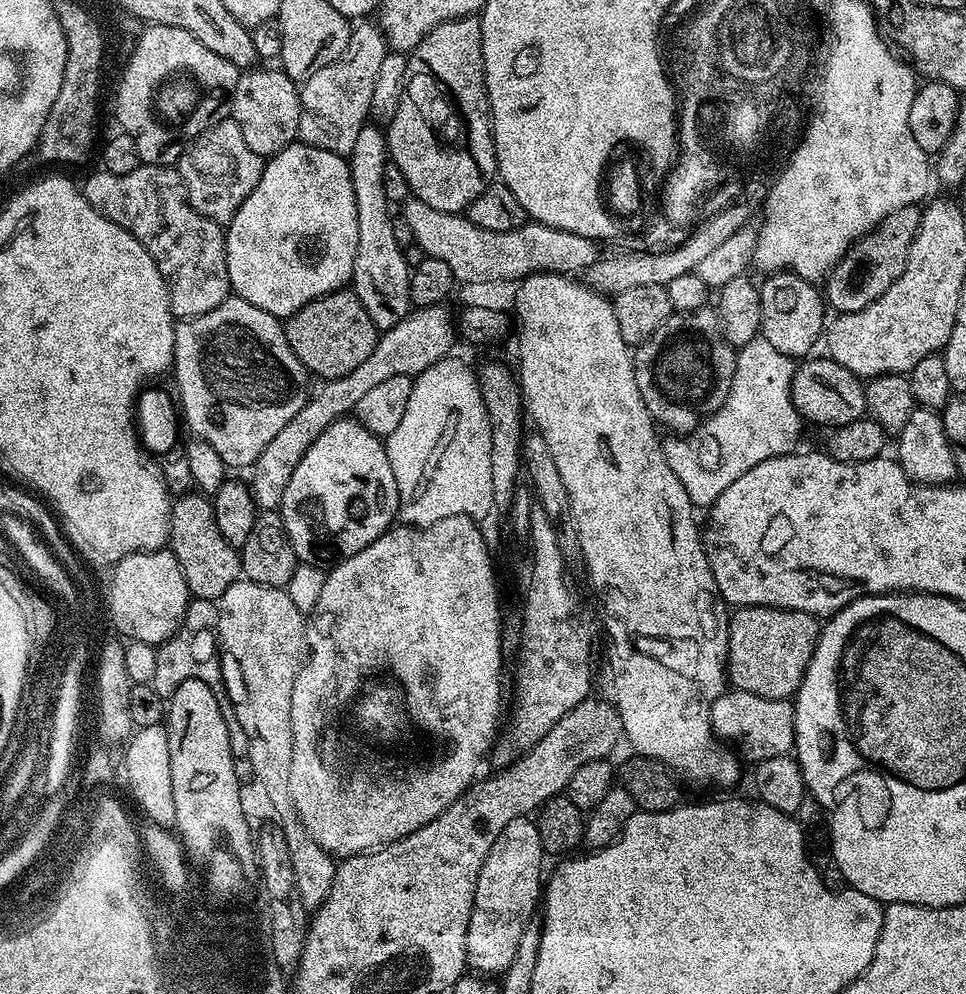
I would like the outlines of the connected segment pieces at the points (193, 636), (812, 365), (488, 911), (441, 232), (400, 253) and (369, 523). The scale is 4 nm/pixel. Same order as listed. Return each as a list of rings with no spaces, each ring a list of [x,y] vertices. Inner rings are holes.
[[[189,599],[188,611],[184,613],[180,627],[172,633],[170,643],[165,642],[155,649],[156,661],[152,664],[150,683],[161,698],[168,698],[172,695],[173,688],[178,683],[176,672],[172,669],[172,648],[170,645],[173,644],[174,647],[188,652],[187,675],[194,679],[200,679],[213,691],[222,715],[228,718],[233,715],[233,709],[231,698],[228,697],[228,692],[222,679],[222,660],[218,655],[218,637],[215,629],[217,615],[218,608],[213,601]]]
[[[828,356],[809,357],[797,365],[791,384],[792,401],[801,419],[833,428],[861,419],[866,413],[865,383],[846,367]]]
[[[519,816],[517,820],[511,820],[502,830],[502,834],[498,834],[494,846],[490,846],[490,854],[486,854],[486,862],[482,862],[482,870],[478,874],[478,882],[472,895],[472,913],[466,930],[464,958],[467,967],[473,973],[484,978],[492,978],[495,972],[505,973],[514,961],[522,932],[534,920],[542,900],[542,881],[546,876],[544,859],[546,853],[542,846],[542,838],[536,829],[536,820],[528,816]]]
[[[415,198],[405,200],[402,211],[402,219],[410,225],[414,243],[422,246],[429,257],[446,262],[461,285],[492,284],[495,280],[519,282],[533,272],[584,274],[602,256],[596,249],[599,248],[597,241],[554,226],[525,222],[518,230],[509,232],[482,230],[474,226],[467,215],[434,210],[434,206],[426,206],[426,202]]]
[[[365,126],[358,134],[358,142],[354,142],[354,150],[350,157],[352,169],[352,185],[354,186],[354,202],[358,210],[358,250],[354,254],[354,270],[350,281],[351,291],[366,306],[366,314],[374,322],[378,330],[398,326],[409,314],[410,301],[408,299],[408,277],[410,269],[404,260],[404,250],[398,246],[394,238],[394,216],[390,214],[390,205],[382,186],[382,170],[390,162],[388,142],[385,133],[376,126]]]
[[[339,418],[326,426],[326,430],[314,438],[306,454],[302,454],[298,466],[294,466],[294,474],[290,474],[290,480],[286,482],[278,505],[284,532],[301,565],[328,566],[345,556],[358,554],[358,550],[370,546],[370,542],[393,527],[392,519],[395,521],[400,511],[400,495],[384,445],[385,441],[375,436],[359,419]]]

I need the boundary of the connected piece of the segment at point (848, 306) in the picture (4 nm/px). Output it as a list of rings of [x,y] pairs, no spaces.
[[[914,204],[902,206],[902,210],[894,210],[894,214],[890,214],[871,232],[861,236],[833,266],[826,277],[826,304],[831,311],[833,308],[833,313],[862,310],[870,306],[870,302],[882,298],[882,294],[886,294],[886,290],[890,290],[890,286],[898,282],[902,270],[906,270],[910,242],[914,242],[920,229],[920,213],[921,209]]]

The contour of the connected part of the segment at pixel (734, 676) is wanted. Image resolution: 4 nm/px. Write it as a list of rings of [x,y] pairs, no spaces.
[[[737,607],[728,621],[727,683],[735,691],[758,694],[758,698],[786,700],[795,697],[816,649],[821,627],[821,621],[809,612]]]

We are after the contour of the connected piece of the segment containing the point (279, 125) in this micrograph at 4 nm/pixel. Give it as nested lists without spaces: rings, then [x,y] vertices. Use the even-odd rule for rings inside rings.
[[[256,66],[241,71],[232,91],[230,118],[238,130],[242,130],[242,138],[246,138],[246,146],[250,146],[254,154],[265,158],[277,156],[287,144],[297,139],[300,131],[300,88],[297,81],[276,66]]]

